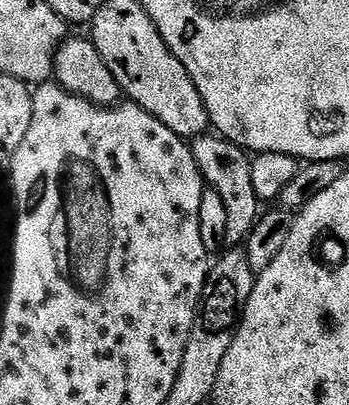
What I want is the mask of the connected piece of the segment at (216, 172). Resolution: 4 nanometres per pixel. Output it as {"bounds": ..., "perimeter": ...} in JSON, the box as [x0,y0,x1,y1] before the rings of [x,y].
{"bounds":[190,133,261,248],"perimeter":[[[218,133],[200,135],[190,144],[193,157],[203,174],[203,182],[210,190],[221,196],[225,205],[225,241],[227,247],[238,248],[246,244],[249,233],[255,227],[261,214],[261,200],[253,190],[252,156],[243,148],[224,139]]]}

